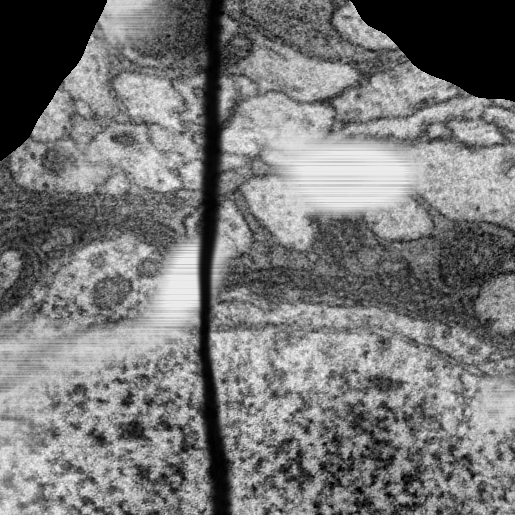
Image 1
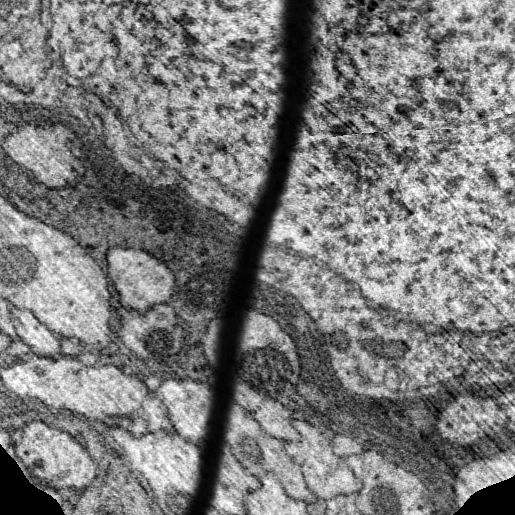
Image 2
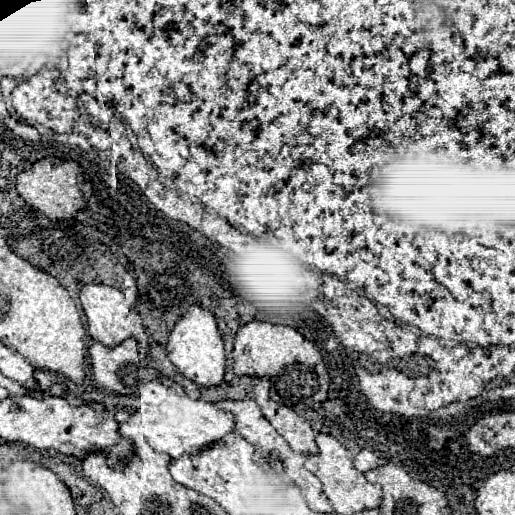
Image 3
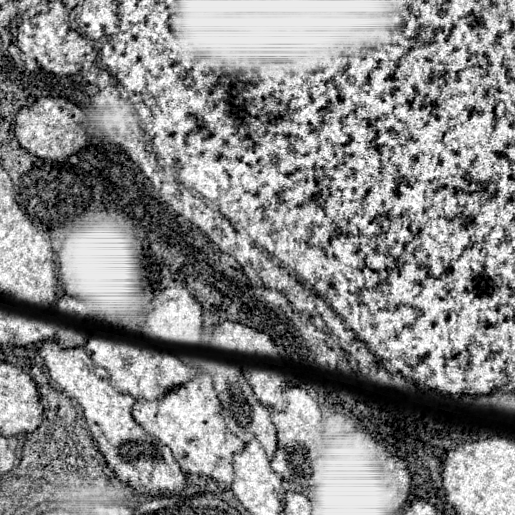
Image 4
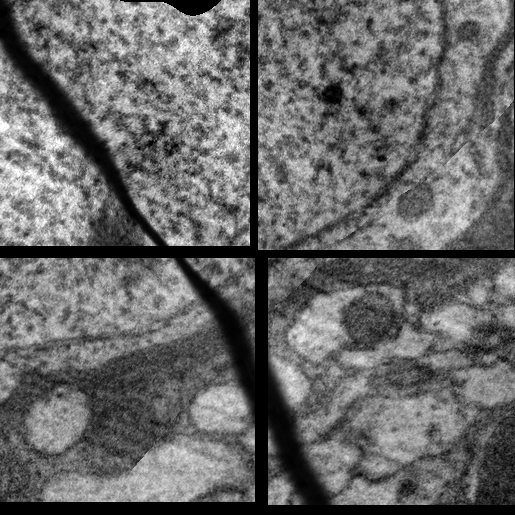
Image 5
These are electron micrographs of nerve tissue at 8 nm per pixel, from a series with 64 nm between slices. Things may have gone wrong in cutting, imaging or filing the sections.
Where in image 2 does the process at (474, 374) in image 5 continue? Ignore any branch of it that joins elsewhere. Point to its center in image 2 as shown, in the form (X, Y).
(270, 509)

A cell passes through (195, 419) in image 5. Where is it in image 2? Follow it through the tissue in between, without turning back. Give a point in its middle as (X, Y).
(142, 282)

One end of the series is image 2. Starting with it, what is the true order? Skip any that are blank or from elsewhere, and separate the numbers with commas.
2, 3, 1, 4, 5

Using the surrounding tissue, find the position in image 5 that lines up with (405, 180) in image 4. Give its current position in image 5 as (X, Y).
(213, 128)

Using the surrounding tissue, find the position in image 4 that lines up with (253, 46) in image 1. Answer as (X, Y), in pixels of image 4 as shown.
(113, 448)

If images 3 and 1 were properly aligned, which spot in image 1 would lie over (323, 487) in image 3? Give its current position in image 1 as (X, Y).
(142, 139)

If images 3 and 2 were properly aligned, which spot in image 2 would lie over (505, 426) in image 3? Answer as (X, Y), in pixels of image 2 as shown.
(487, 411)

